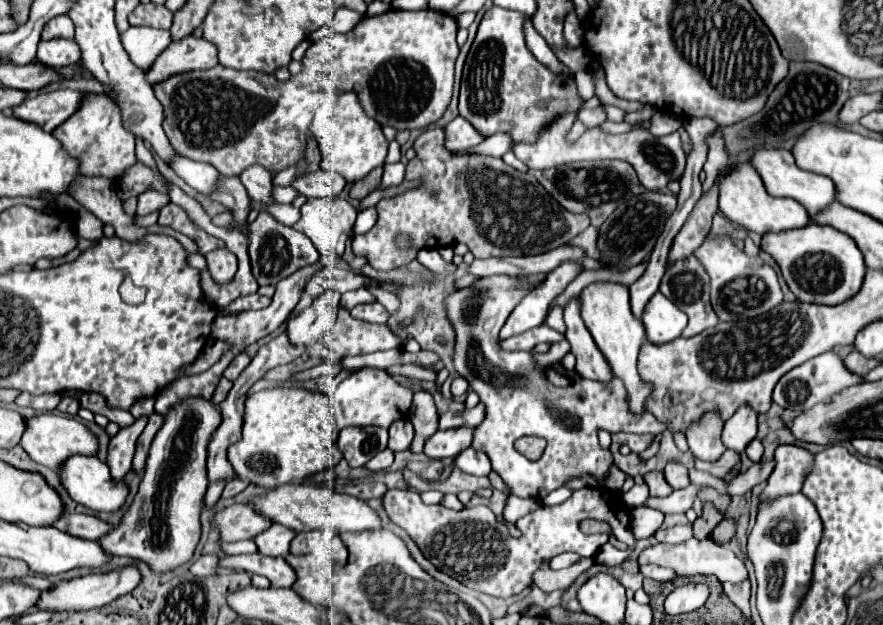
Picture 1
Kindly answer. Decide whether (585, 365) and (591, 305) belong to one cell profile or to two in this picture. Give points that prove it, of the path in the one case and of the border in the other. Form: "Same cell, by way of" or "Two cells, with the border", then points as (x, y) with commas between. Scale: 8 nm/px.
Two cells, with the border (580, 294), (580, 314), (582, 320), (586, 323), (586, 328), (590, 331), (596, 346), (602, 351), (606, 362), (610, 365), (613, 378)

